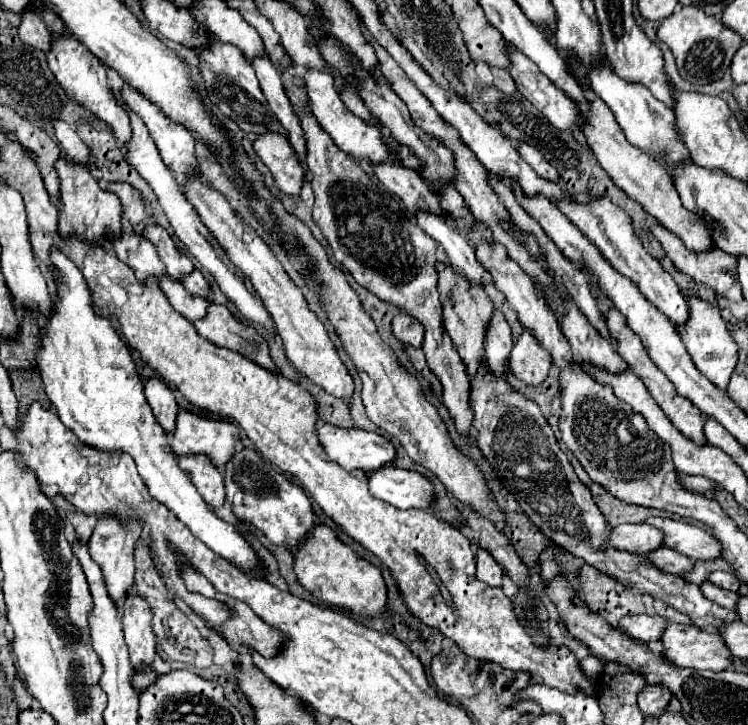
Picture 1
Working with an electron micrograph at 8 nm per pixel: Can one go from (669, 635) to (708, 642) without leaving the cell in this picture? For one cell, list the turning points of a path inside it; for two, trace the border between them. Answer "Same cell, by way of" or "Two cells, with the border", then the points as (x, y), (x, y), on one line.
Same cell, by way of (678, 648)

